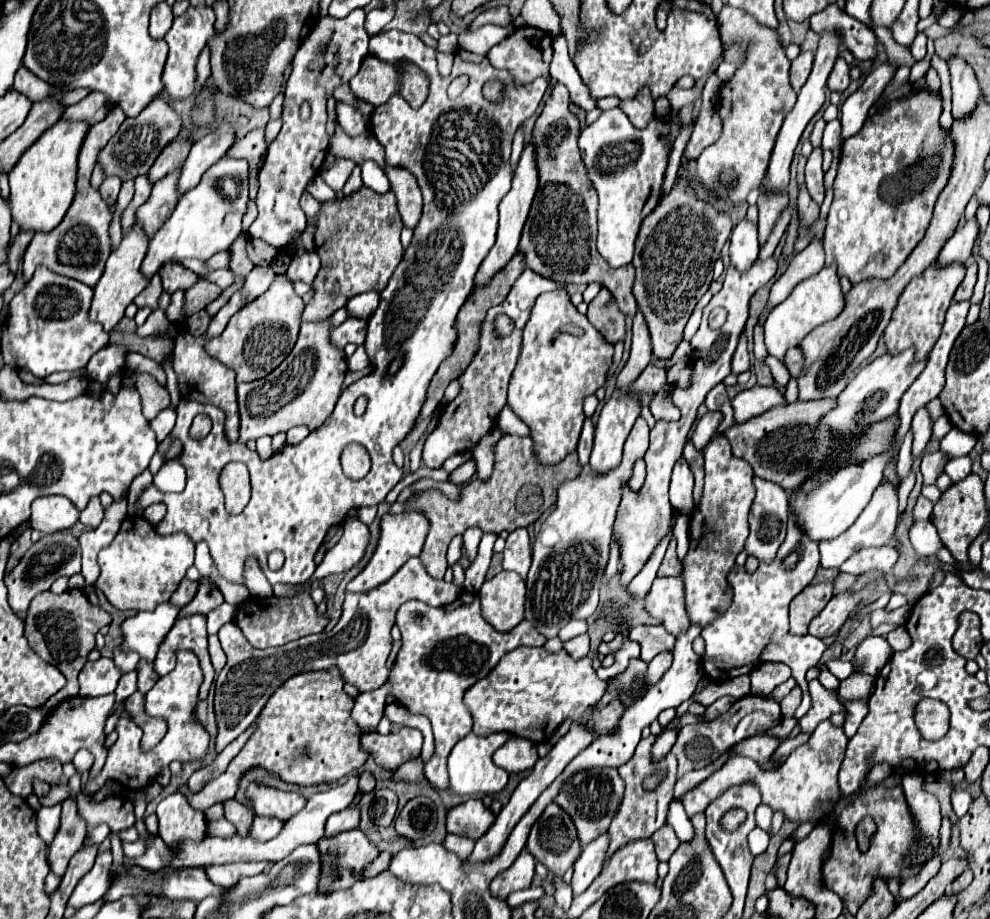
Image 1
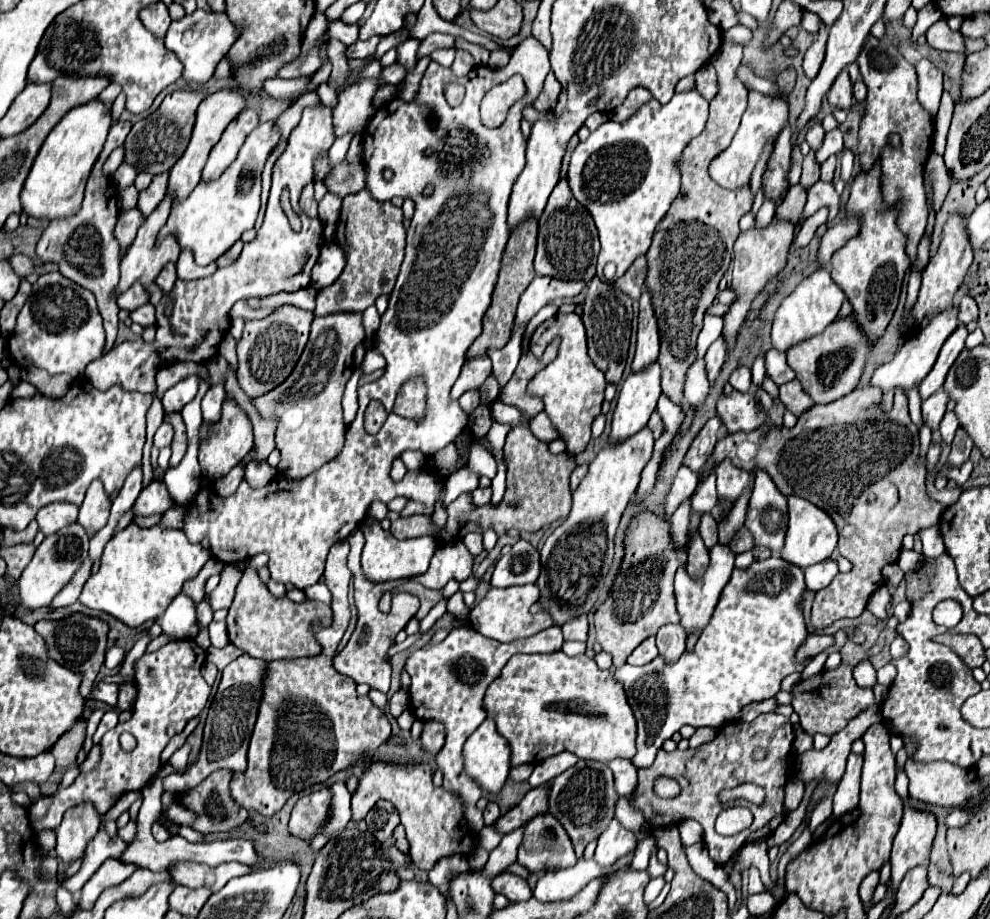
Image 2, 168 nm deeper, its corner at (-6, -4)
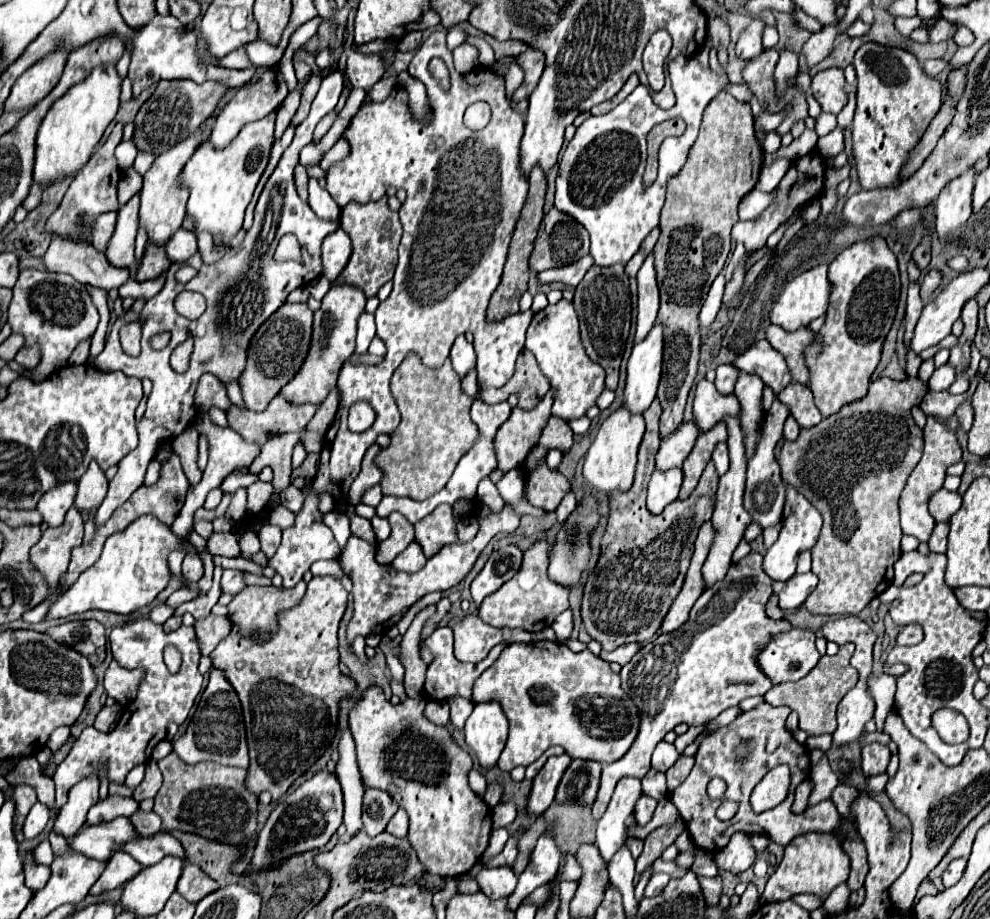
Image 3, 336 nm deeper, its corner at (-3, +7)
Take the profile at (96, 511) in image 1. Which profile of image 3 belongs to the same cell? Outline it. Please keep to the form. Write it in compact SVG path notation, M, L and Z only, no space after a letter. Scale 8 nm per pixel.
M92 462L88 470L82 474L82 478L78 480L78 494L74 506L78 510L94 510L102 504L106 490L108 490L108 480L100 470L100 466Z

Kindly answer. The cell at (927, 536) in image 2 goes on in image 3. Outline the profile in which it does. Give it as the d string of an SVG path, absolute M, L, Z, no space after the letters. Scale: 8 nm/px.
M926 416L926 426L924 426L922 432L924 432L924 452L922 452L922 458L920 458L918 466L910 474L910 478L906 482L906 488L902 490L898 508L900 508L902 532L918 538L920 542L928 542L928 538L930 538L930 534L932 534L932 530L936 526L934 518L928 512L930 496L942 488L944 478L946 478L946 468L950 464L956 464L962 458L962 450L958 446L956 434L944 422L940 422L934 416Z

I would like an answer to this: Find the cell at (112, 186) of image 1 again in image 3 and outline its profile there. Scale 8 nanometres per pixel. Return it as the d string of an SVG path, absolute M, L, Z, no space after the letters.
M132 140L120 142L118 148L116 148L116 160L118 160L118 166L120 166L122 170L130 168L132 162L134 162L134 158L136 158L136 154L138 154L138 150L136 150L136 144L134 144Z

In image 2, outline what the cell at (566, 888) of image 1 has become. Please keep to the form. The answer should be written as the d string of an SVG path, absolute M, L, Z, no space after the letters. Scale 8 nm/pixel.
M632 851L622 857L613 867L608 869L601 869L593 859L579 859L577 865L573 865L569 869L559 869L559 871L551 871L551 873L543 875L537 881L537 887L535 887L533 895L543 903L571 899L573 895L577 895L577 891L581 891L581 887L585 887L585 883L589 883L597 875L613 873L629 866L634 853L635 851Z

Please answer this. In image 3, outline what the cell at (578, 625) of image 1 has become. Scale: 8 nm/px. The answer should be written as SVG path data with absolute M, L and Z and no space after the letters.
M566 610L562 612L554 624L552 624L552 630L556 634L556 642L564 642L566 638L570 638L570 632L572 632L572 612Z

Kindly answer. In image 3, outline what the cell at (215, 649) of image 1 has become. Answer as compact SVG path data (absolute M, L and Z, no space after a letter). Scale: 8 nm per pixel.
M314 576L310 582L308 582L308 590L302 598L302 602L286 612L280 612L278 614L278 630L270 636L270 638L264 638L264 640L258 640L260 638L260 632L250 632L250 634L242 634L238 626L232 626L230 634L226 638L220 640L220 644L216 646L216 650L212 652L212 662L214 662L214 668L222 670L226 674L226 680L230 680L234 692L238 692L238 698L240 698L240 704L242 704L242 714L244 714L244 726L246 726L246 734L248 734L248 748L250 748L250 768L248 768L248 778L246 778L246 786L250 792L254 794L260 794L264 790L268 790L272 794L272 798L280 798L286 794L286 790L292 786L292 782L296 778L300 778L318 758L320 754L324 752L324 748L328 746L328 742L334 738L334 732L336 732L336 714L338 714L338 704L340 700L344 700L346 696L354 694L356 690L356 684L352 678L348 678L346 674L342 674L338 670L338 638L336 638L336 632L338 632L338 624L340 624L340 618L346 610L346 600L348 600L348 592L344 590L342 582L334 576Z

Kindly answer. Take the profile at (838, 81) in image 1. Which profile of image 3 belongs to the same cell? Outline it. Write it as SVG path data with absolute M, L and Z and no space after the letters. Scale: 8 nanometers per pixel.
M830 68L830 70L822 70L812 78L812 94L818 100L818 104L822 106L822 112L830 112L830 114L838 114L846 102L846 80L844 80L844 72L840 68Z

